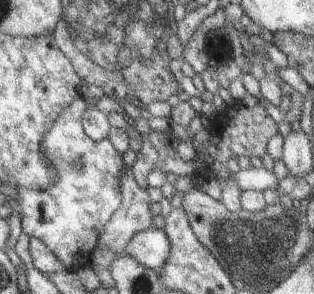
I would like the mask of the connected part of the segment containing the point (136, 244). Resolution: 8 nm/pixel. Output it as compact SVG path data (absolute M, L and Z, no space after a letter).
M151 226L135 234L118 254L123 252L135 258L137 264L151 270L158 270L165 264L165 258L169 258L169 238L163 229Z

